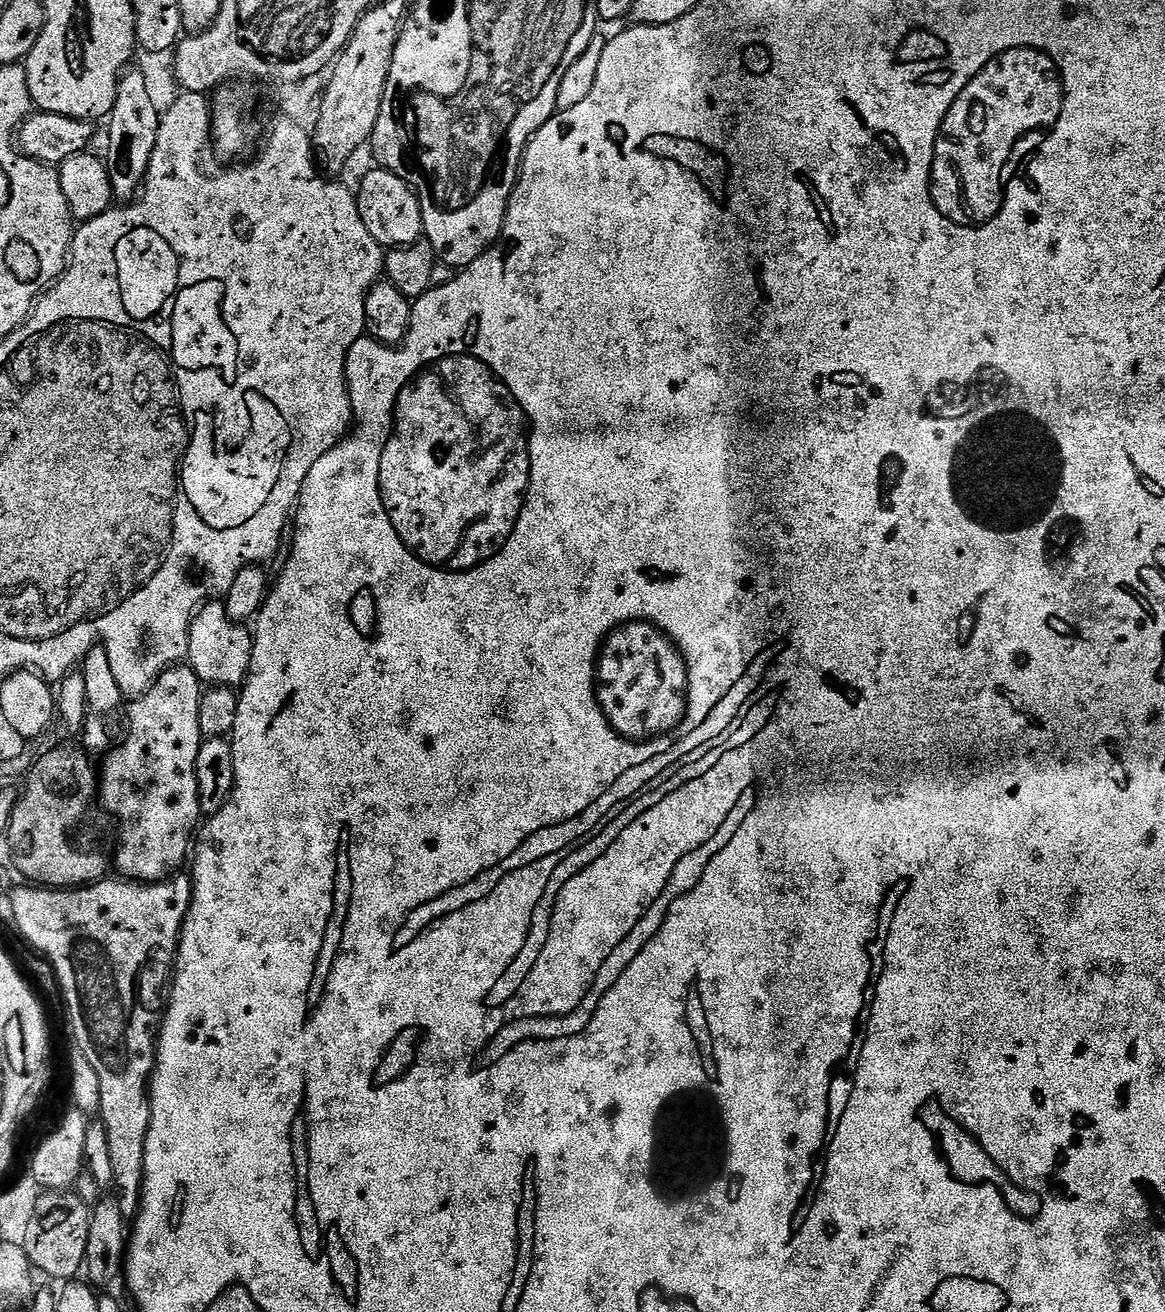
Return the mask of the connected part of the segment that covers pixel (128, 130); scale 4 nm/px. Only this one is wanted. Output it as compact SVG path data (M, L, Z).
M139 69L125 71L120 78L114 106L106 120L108 124L108 152L104 154L107 172L110 178L113 199L120 204L133 201L143 187L149 170L150 154L157 142L157 130L160 125L160 113L154 108L144 76Z

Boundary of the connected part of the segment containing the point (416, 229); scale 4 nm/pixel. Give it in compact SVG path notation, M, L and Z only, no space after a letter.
M372 166L361 178L360 189L357 187L354 195L358 214L366 224L366 230L370 230L370 238L374 238L374 242L378 242L381 248L404 248L423 237L424 223L416 193L394 173L379 166Z

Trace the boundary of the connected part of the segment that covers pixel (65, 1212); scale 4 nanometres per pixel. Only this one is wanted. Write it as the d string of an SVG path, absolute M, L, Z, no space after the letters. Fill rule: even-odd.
M45 1191L38 1198L34 1216L27 1227L22 1243L37 1273L45 1272L59 1282L72 1282L81 1275L86 1258L86 1242L90 1234L90 1208L75 1191Z

